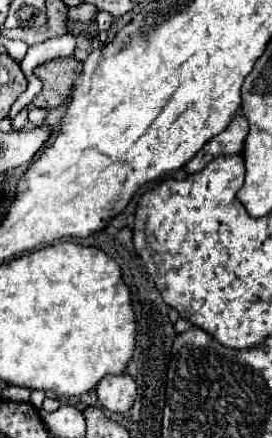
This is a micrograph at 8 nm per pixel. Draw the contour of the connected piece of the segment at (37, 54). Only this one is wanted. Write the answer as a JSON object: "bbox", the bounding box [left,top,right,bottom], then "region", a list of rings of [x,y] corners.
{"bbox":[21,35,75,79],"region":[[[69,35],[47,39],[43,43],[37,43],[37,45],[29,47],[25,59],[21,61],[21,69],[23,69],[25,77],[31,79],[31,77],[35,77],[33,69],[37,65],[59,59],[59,57],[69,57],[69,55],[73,55],[73,51],[75,51],[75,39],[69,37]]]}

